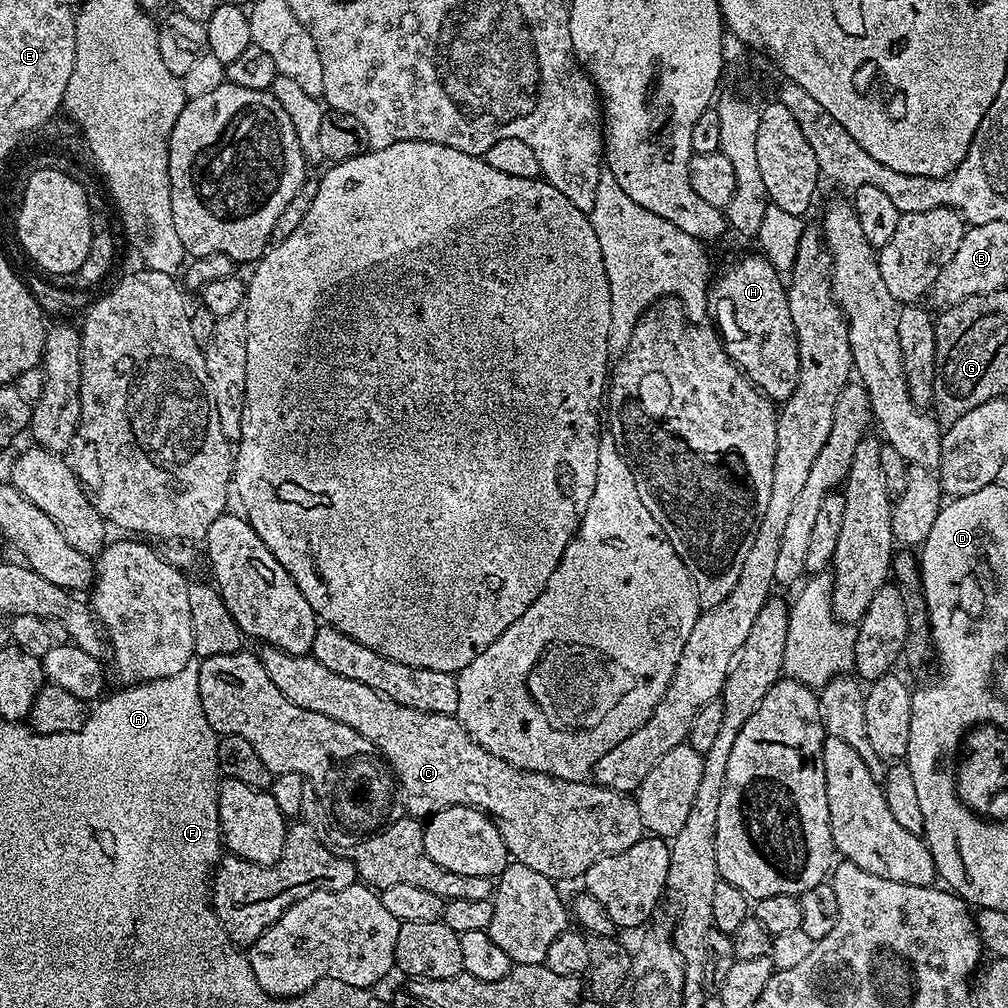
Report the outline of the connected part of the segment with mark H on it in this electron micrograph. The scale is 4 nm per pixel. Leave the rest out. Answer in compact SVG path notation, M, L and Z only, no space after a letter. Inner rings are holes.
M763 254L755 255L742 257L717 280L715 277L706 293L706 300L709 305L712 303L712 316L716 319L714 328L724 343L726 354L762 395L773 402L783 402L790 398L790 394L794 394L794 386L798 386L798 338L794 330L794 318L790 318L788 290L781 273Z

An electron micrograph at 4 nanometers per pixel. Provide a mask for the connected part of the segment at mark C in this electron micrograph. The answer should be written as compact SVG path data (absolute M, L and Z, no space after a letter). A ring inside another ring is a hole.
M267 646L261 647L261 649L259 649L258 655L262 666L266 670L266 674L270 674L270 682L274 682L274 686L278 686L278 690L282 695L290 698L290 702L294 702L294 706L302 706L302 710L312 710L314 714L326 714L326 718L334 718L334 722L344 722L346 726L350 726L350 730L356 730L358 734L362 734L362 738L366 738L369 743L376 747L377 752L384 757L389 769L394 773L399 787L402 789L402 804L403 807L404 804L408 807L407 815L409 817L427 818L434 812L440 812L444 808L449 808L452 804L467 804L480 809L481 812L487 812L489 816L498 821L496 829L498 830L498 834L502 834L502 842L506 842L506 850L509 857L517 864L530 866L530 870L538 870L538 874L550 878L553 882L572 880L575 876L576 879L583 877L584 872L590 870L590 866L598 858L609 856L610 854L618 854L622 850L630 850L630 846L634 846L634 842L638 842L645 835L646 829L642 822L642 814L638 814L638 806L631 795L623 792L615 792L595 782L563 780L562 778L554 778L546 774L527 772L521 768L515 768L514 766L510 766L510 762L502 762L502 758L494 758L494 754L482 750L482 746L478 746L478 742L472 740L467 730L460 725L460 721L455 716L410 710L398 702L394 702L389 696L383 696L378 690L374 690L370 686L362 686L362 682L354 682L352 678L342 678L342 674L334 674L334 670L326 670L326 666L322 666L322 662L318 662L311 654L295 656L294 654L286 654L282 650Z

